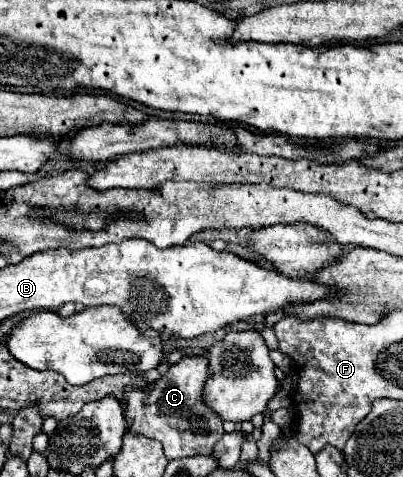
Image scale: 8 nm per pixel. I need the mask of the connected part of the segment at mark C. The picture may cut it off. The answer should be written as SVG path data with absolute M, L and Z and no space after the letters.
M185 357L171 365L163 379L155 381L149 391L129 391L125 417L129 419L129 431L145 435L163 445L169 461L191 455L211 455L215 443L223 437L223 423L205 407L201 391L207 379L207 357Z

